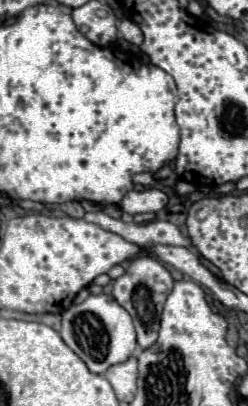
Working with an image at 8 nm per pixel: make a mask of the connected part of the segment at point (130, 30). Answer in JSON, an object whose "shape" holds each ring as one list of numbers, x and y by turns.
{"shape":[[124,18,120,24,118,24,118,30,120,30,120,36,132,44,142,44,142,30,128,18]]}

